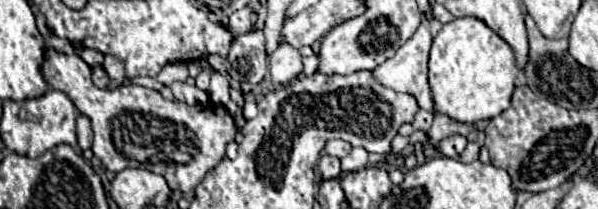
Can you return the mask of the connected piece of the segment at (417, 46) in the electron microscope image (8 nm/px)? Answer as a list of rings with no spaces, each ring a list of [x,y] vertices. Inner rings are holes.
[[[425,19],[419,27],[419,31],[395,53],[395,57],[387,59],[385,63],[381,63],[379,67],[375,67],[371,73],[373,73],[373,79],[393,91],[399,91],[399,93],[409,93],[417,99],[419,107],[437,115],[435,111],[435,103],[433,103],[433,97],[431,97],[431,89],[429,89],[429,81],[427,81],[427,61],[429,61],[429,49],[431,49],[431,33],[429,33],[429,21]]]

